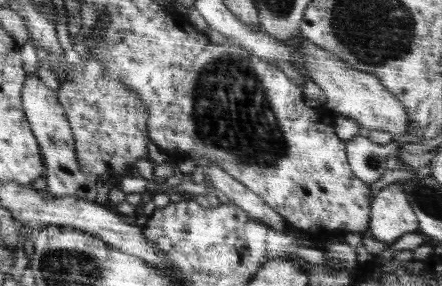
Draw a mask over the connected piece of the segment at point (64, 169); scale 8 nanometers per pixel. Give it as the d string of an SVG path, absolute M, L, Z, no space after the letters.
M37 72L30 73L23 87L23 106L28 122L36 134L37 143L43 152L45 191L55 197L77 196L87 201L95 201L97 181L92 173L85 175L78 164L73 134L58 96L39 79Z

